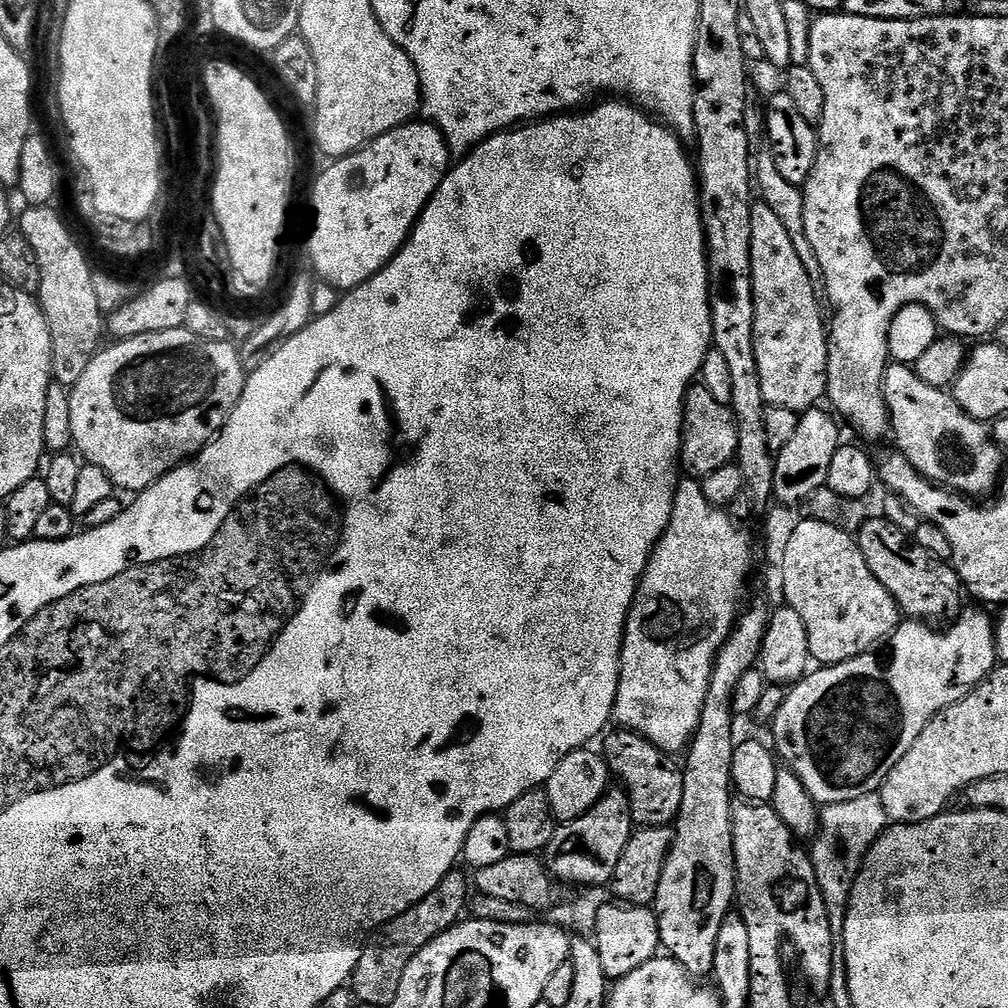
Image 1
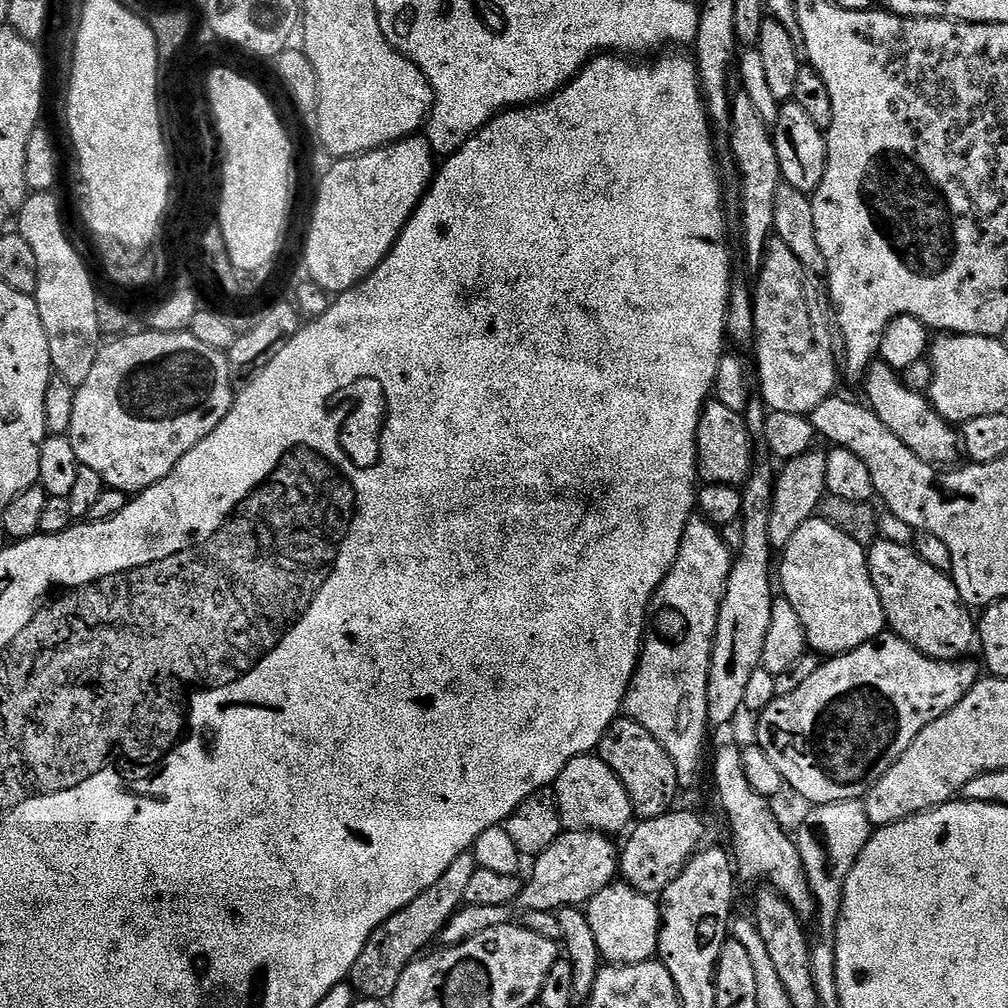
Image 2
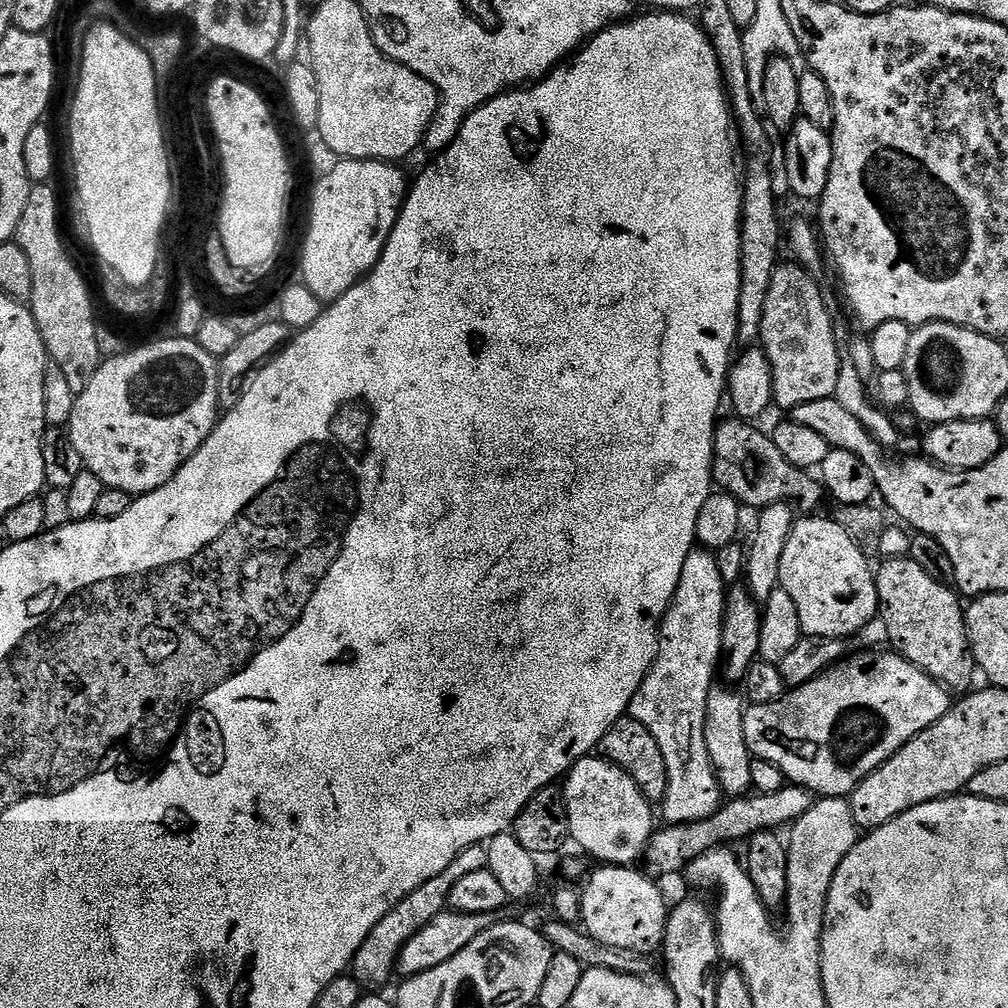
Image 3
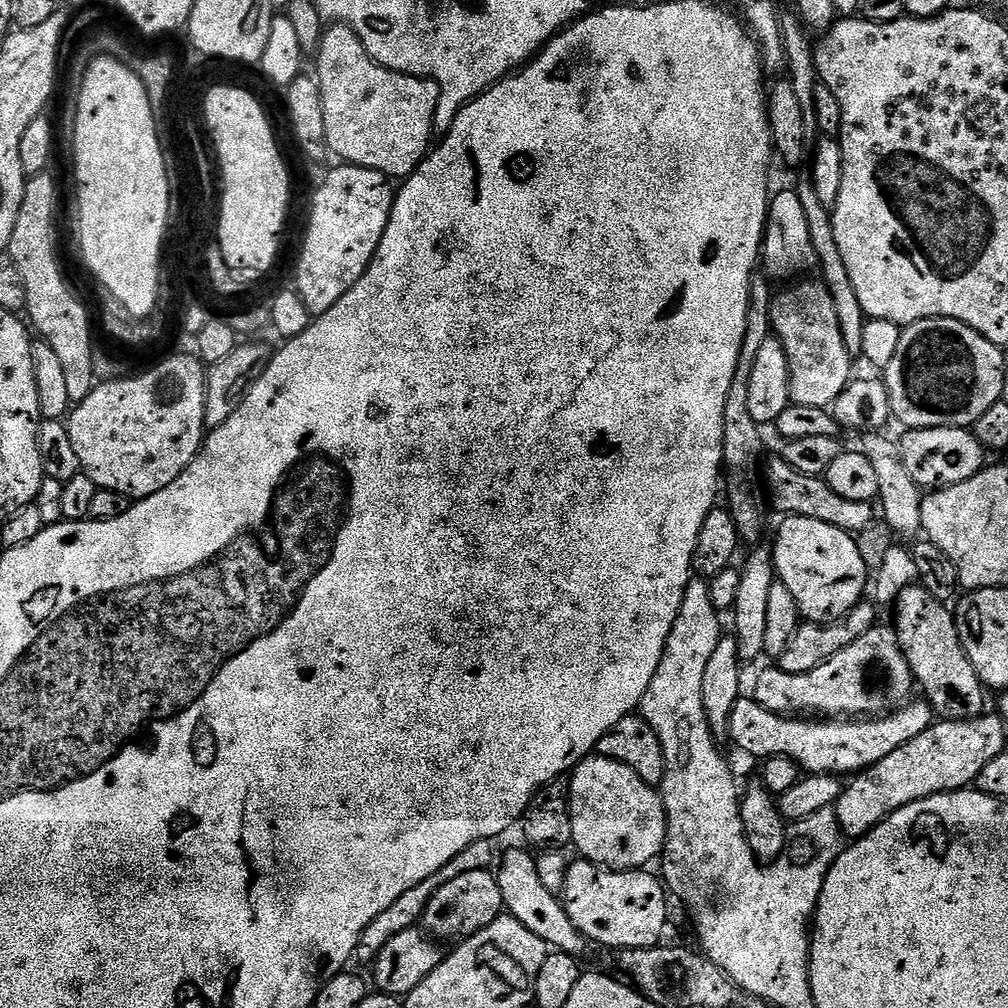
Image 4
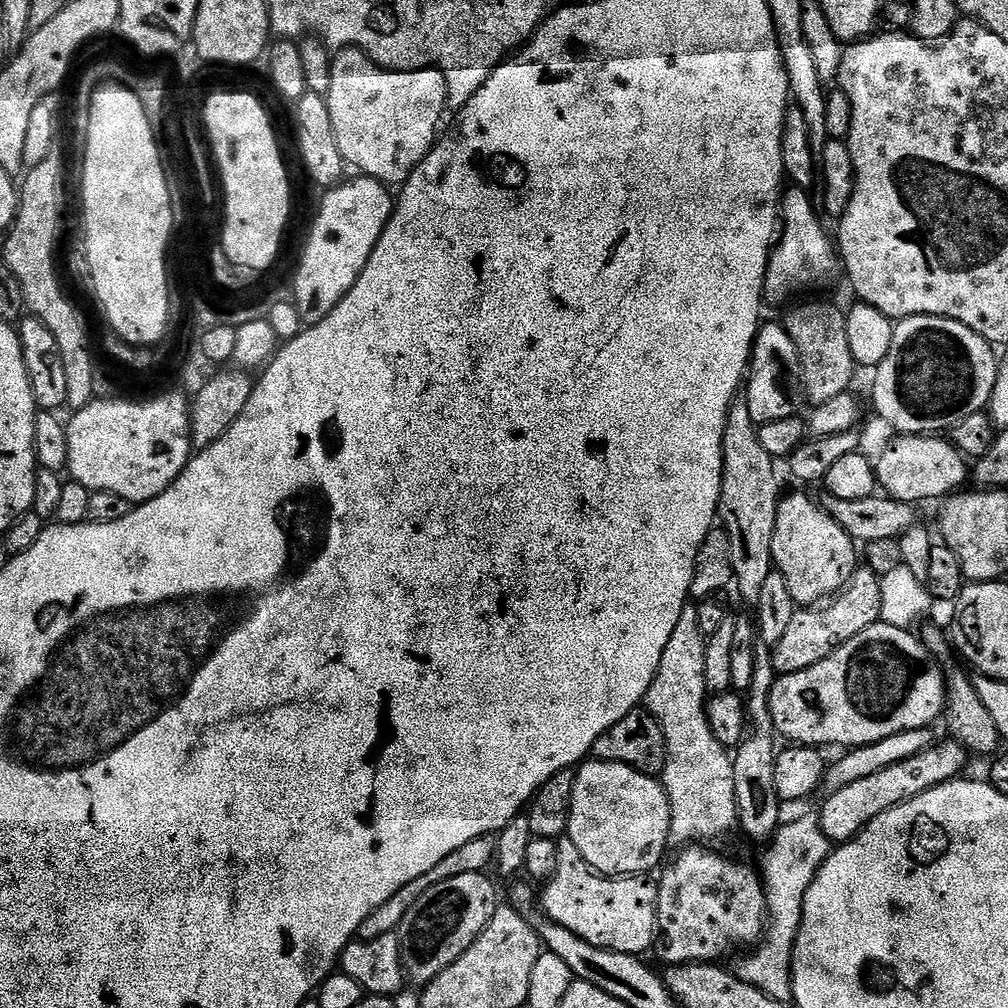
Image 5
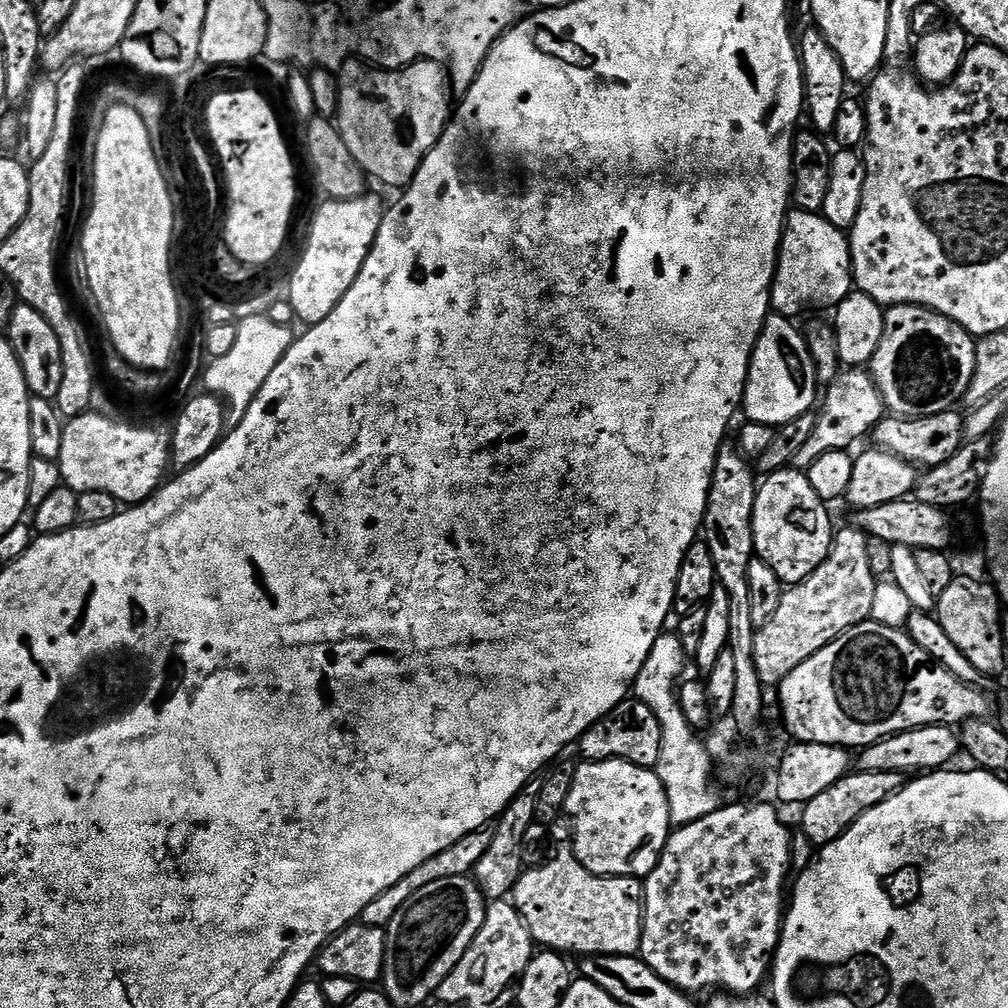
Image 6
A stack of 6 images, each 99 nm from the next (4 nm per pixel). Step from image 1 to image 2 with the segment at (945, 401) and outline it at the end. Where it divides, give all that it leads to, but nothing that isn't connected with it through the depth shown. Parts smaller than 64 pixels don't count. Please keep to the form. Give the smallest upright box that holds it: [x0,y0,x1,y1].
[863,362,962,466]

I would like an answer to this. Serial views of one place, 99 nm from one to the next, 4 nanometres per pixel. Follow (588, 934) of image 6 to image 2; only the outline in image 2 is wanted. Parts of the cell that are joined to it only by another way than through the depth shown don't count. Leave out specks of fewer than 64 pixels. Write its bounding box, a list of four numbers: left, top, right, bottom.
[586,882,660,965]

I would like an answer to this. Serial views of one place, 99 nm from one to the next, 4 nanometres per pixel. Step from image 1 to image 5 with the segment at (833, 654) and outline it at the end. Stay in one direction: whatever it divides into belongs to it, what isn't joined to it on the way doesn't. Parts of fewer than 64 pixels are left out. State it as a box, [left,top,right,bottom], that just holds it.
[772,492,858,606]

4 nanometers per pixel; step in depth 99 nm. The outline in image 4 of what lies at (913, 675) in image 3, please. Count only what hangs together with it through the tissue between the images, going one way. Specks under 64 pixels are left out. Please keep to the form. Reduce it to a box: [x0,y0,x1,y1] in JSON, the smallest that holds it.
[728,698,934,774]

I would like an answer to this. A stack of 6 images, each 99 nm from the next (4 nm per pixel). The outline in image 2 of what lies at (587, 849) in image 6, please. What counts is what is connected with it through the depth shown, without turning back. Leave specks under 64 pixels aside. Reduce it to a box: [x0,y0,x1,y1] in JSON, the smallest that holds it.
[554,754,634,834]

